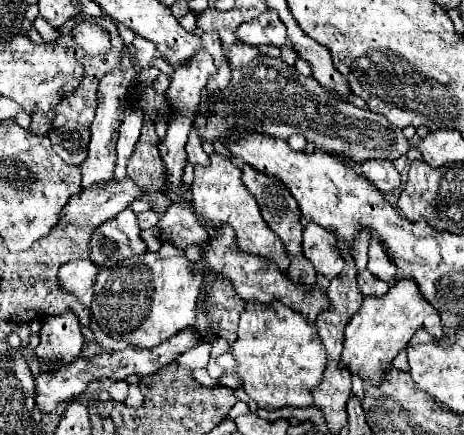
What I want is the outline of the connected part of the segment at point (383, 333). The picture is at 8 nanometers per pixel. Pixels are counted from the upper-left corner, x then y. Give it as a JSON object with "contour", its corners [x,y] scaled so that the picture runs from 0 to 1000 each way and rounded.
{"contour":[[[866,639],[828,680],[784,685],[776,713],[754,731],[746,749],[737,837],[746,837],[754,855],[776,860],[776,869],[793,869],[802,883],[815,883],[819,869],[828,869],[841,832],[862,805],[879,795],[905,749],[918,749],[935,777],[953,777],[957,768],[944,713],[909,680],[901,653],[888,639]]]}

